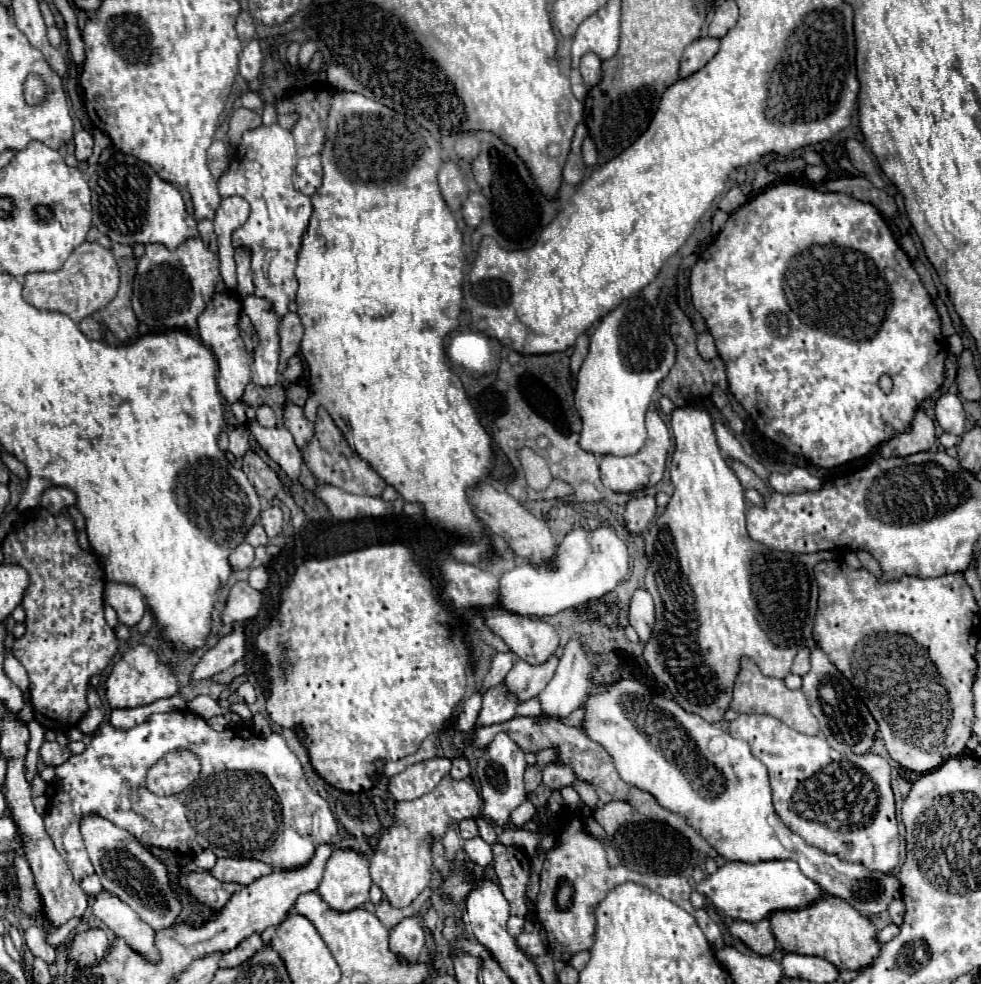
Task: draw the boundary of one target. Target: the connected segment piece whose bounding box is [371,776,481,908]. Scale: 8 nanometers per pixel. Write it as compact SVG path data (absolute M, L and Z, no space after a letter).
M445 776L439 786L413 802L397 802L395 824L383 830L381 840L371 856L371 880L381 888L385 898L395 908L409 906L429 884L431 878L431 836L441 838L451 820L477 818L481 814L481 798L477 784L471 778L453 780Z

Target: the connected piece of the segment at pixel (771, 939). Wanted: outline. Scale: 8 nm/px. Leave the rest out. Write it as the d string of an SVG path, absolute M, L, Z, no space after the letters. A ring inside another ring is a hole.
M761 920L761 922L733 922L729 926L729 934L743 940L753 952L761 954L761 956L769 956L773 950L775 950L775 936L771 932L771 924L769 920Z

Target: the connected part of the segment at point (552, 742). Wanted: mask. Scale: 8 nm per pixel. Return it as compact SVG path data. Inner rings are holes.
M511 718L511 720L507 720L507 722L493 724L493 726L487 726L487 728L475 728L475 730L467 736L467 740L469 740L471 746L485 750L485 748L491 744L491 740L495 738L495 734L499 734L499 732L507 732L507 734L511 736L511 740L513 740L519 748L523 748L523 750L525 750L525 748L533 748L533 752L539 752L541 748L557 746L559 752L561 752L561 764L573 768L573 772L575 772L575 776L577 776L579 780L585 780L585 782L589 782L589 784L595 784L595 786L607 790L607 792L609 792L613 798L617 798L617 800L629 802L635 810L639 810L641 814L645 814L645 816L651 818L651 820L659 820L659 822L665 822L665 824L673 826L681 836L685 836L685 838L689 840L691 848L693 848L703 860L717 858L717 852L707 844L707 840L701 838L691 826L687 826L681 816L677 816L677 814L669 812L667 808L659 806L659 802L657 802L649 792L643 792L643 790L639 790L637 786L623 782L623 780L619 778L617 770L615 770L615 764L613 764L613 758L609 756L609 752L607 752L599 742L589 740L581 728L567 726L567 724L563 724L561 720L549 720L549 724L541 724L541 728L533 728L533 718ZM529 736L533 736L533 744L529 744Z

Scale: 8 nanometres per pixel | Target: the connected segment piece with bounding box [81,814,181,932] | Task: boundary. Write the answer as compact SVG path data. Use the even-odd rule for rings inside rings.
M85 814L81 818L81 836L103 888L121 896L121 900L125 900L125 904L129 904L155 932L167 930L179 916L181 904L171 890L165 866L143 844L139 844L135 836L99 814Z

